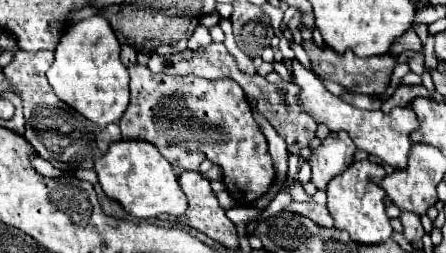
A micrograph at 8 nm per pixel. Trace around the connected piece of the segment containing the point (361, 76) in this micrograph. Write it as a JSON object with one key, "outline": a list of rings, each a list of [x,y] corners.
{"outline":[[[412,28],[412,30],[406,30],[406,34],[398,36],[398,40],[394,40],[390,52],[380,54],[380,56],[374,56],[374,58],[356,58],[354,54],[350,54],[350,60],[344,60],[344,58],[338,56],[334,50],[330,50],[328,46],[318,46],[314,40],[304,40],[302,46],[304,46],[304,50],[308,52],[308,56],[310,56],[310,60],[312,60],[312,70],[314,70],[322,80],[338,82],[338,84],[342,84],[344,88],[348,88],[350,92],[358,90],[360,94],[384,94],[384,92],[386,92],[386,86],[388,86],[388,82],[390,82],[390,76],[392,76],[394,58],[396,58],[398,54],[402,54],[404,50],[420,52],[420,48],[422,48],[420,38],[416,36],[414,28]]]}

